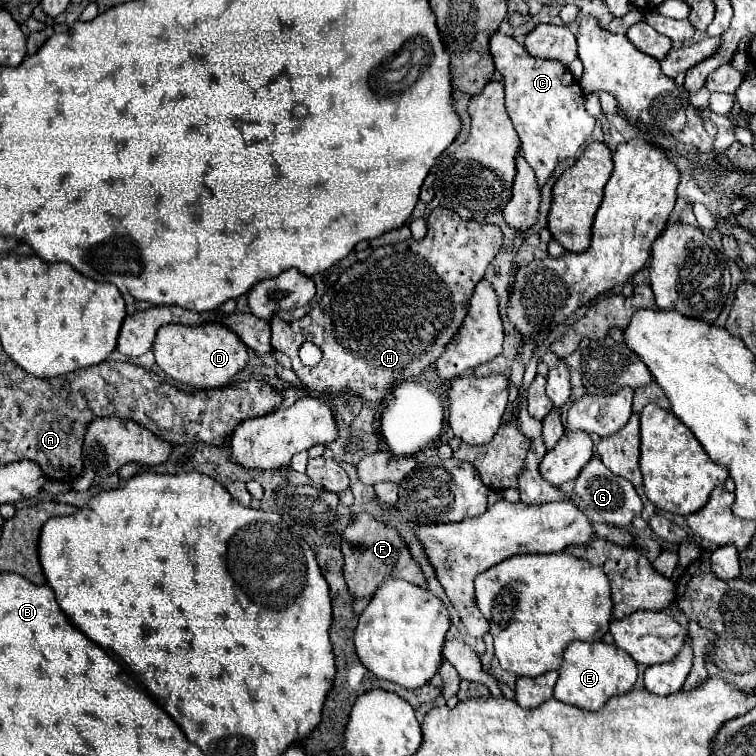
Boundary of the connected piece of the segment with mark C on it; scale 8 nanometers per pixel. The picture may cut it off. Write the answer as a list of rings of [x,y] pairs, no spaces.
[[[496,31],[490,35],[490,53],[496,69],[504,77],[506,113],[522,141],[522,153],[536,173],[538,187],[544,187],[556,165],[566,157],[574,157],[580,145],[592,135],[594,117],[584,109],[584,93],[572,73],[560,61],[532,57],[524,45]]]

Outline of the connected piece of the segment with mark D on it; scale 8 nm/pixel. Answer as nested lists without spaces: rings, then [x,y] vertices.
[[[178,323],[162,325],[156,333],[152,351],[158,367],[166,375],[200,389],[228,385],[232,377],[240,373],[248,363],[248,347],[240,341],[240,337],[234,331],[220,323],[204,323],[192,327]]]

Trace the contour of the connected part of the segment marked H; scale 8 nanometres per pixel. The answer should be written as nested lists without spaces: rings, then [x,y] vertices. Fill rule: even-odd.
[[[444,207],[432,209],[426,223],[428,235],[422,241],[408,239],[404,243],[378,247],[368,259],[348,267],[302,319],[290,323],[278,317],[272,319],[272,347],[292,359],[292,369],[304,385],[338,397],[356,395],[378,401],[392,393],[398,383],[418,377],[444,353],[448,341],[456,335],[466,317],[474,287],[502,245],[502,231],[496,225],[466,221]],[[304,341],[312,341],[322,351],[322,361],[316,367],[306,367],[298,357],[298,349]]]

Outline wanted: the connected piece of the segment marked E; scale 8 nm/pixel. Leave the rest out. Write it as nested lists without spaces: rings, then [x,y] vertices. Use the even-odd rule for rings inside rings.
[[[574,641],[564,651],[564,663],[560,667],[560,677],[554,687],[554,697],[566,705],[598,711],[608,699],[628,693],[636,683],[636,661],[616,645],[582,643]]]

